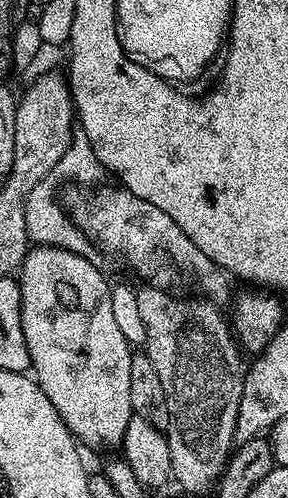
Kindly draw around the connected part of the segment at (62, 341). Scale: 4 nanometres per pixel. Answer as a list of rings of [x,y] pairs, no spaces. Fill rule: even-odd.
[[[55,245],[31,248],[22,261],[16,280],[20,287],[20,315],[24,327],[24,343],[28,347],[33,376],[38,386],[48,395],[52,407],[62,416],[71,433],[83,446],[121,446],[128,427],[130,408],[130,380],[132,347],[120,335],[112,316],[111,286],[106,285],[101,273],[94,269],[95,262]]]

